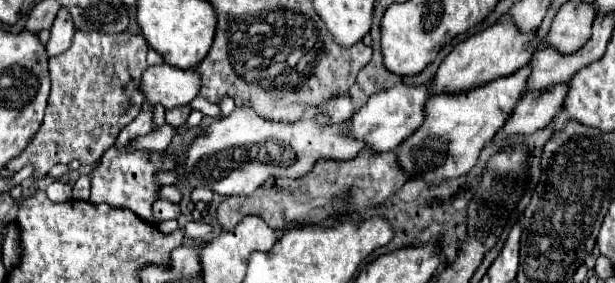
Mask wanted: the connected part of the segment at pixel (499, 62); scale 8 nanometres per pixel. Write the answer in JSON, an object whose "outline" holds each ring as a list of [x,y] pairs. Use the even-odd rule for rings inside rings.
{"outline":[[[509,18],[497,20],[493,26],[489,26],[483,32],[477,32],[469,36],[465,42],[457,44],[455,50],[443,60],[439,66],[433,82],[431,82],[431,94],[437,92],[461,92],[475,88],[479,84],[491,82],[501,76],[509,76],[515,70],[523,68],[529,64],[529,58],[533,58],[533,50],[539,50],[539,36],[533,30],[533,34],[517,34],[513,30],[513,22]]]}

